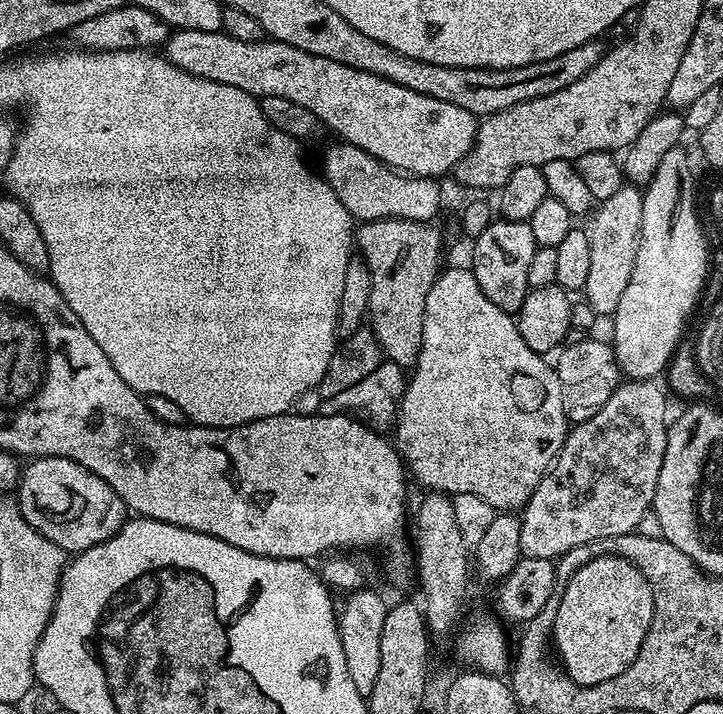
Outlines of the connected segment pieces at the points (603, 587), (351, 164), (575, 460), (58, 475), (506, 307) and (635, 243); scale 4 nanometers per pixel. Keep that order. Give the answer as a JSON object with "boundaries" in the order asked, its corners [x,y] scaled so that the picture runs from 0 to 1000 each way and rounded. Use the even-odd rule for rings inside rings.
{"boundaries":[[[[834,779],[811,787],[811,793],[805,793],[788,815],[783,815],[766,850],[769,864],[761,902],[768,917],[769,913],[775,917],[773,934],[795,958],[822,961],[827,955],[855,950],[855,944],[860,944],[860,938],[870,936],[877,922],[882,922],[882,910],[888,910],[888,899],[905,866],[905,832],[888,798],[882,798],[882,793],[871,789],[864,779]]],[[[463,199],[448,213],[445,245],[467,272],[467,283],[479,289],[488,310],[510,308],[566,308],[567,311],[598,311],[609,291],[609,263],[596,246],[567,246],[535,235],[517,223],[506,210],[488,202]]],[[[864,531],[856,536],[838,566],[826,574],[813,590],[798,592],[780,615],[780,623],[775,627],[775,636],[769,640],[769,648],[758,657],[758,662],[750,669],[747,679],[733,692],[729,706],[722,713],[719,723],[719,776],[721,780],[755,782],[768,786],[769,780],[783,776],[783,770],[794,770],[794,765],[805,765],[805,759],[822,759],[827,754],[849,754],[867,745],[884,741],[891,723],[898,721],[905,686],[910,681],[910,664],[916,658],[916,647],[921,636],[921,619],[924,618],[924,602],[927,598],[927,581],[924,583],[924,560],[921,543],[911,531],[900,532],[870,532]]],[[[84,639],[43,643],[29,657],[22,699],[33,728],[91,776],[116,773],[149,758],[177,725],[172,700],[144,671],[112,648]]],[[[686,305],[664,331],[657,332],[654,342],[658,343],[653,347],[650,374],[656,389],[661,389],[661,401],[667,401],[667,412],[672,412],[689,434],[718,437],[732,406],[729,378],[744,346],[733,317],[723,308]]],[[[864,256],[845,277],[828,282],[817,298],[819,315],[811,319],[816,333],[816,380],[805,415],[816,429],[822,429],[826,444],[841,445],[852,438],[855,422],[871,396],[885,343],[889,282],[889,268],[881,259]]]]}

